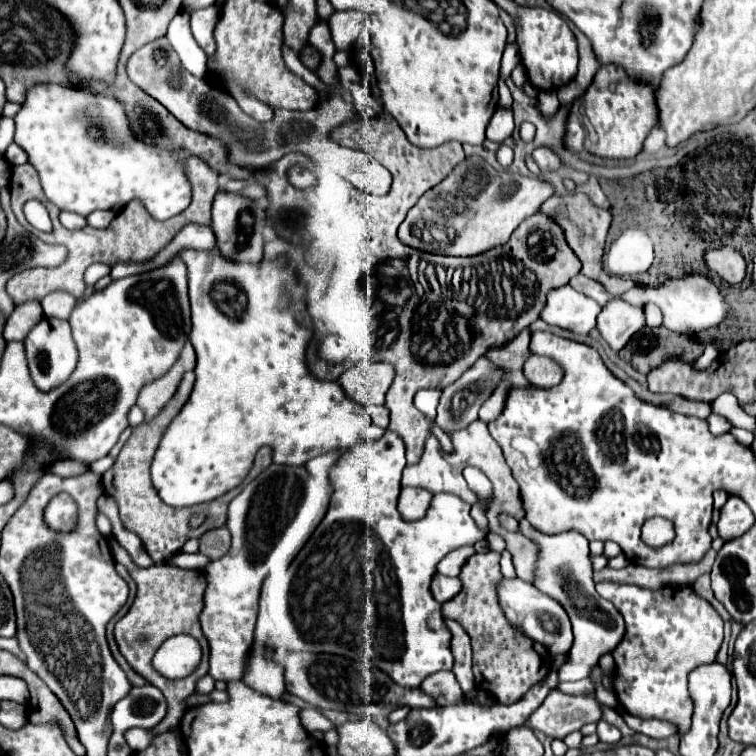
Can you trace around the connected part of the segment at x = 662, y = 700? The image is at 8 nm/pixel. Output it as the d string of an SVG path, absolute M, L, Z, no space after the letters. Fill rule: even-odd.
M603 581L595 587L601 597L615 603L627 625L623 641L611 653L617 669L613 677L617 699L631 715L673 723L681 737L689 731L693 713L687 675L695 667L715 661L723 643L723 619L705 599L691 595L691 586L649 591L636 585Z

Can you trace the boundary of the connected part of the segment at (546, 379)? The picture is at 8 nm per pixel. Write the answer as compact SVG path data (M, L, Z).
M531 355L525 361L523 373L529 379L529 383L539 385L539 387L558 385L564 375L563 369L557 367L557 363L553 363L553 359L543 357L543 355Z

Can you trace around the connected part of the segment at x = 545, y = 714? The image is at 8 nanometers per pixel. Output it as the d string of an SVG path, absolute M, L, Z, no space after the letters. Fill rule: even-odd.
M551 691L537 711L525 723L531 731L541 731L553 739L563 739L587 723L601 721L601 703L595 695L563 695Z

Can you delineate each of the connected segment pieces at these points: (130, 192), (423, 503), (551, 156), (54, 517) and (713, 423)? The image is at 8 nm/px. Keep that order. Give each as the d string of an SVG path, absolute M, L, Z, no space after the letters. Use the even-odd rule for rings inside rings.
M39 83L27 91L27 99L15 115L15 125L15 143L29 155L29 163L37 167L47 199L59 209L87 217L95 209L123 207L129 201L139 199L153 219L163 221L185 211L191 203L191 183L185 175L185 159L189 153L185 149L165 151L141 143L133 135L129 121L125 119L125 107L119 99L95 95L79 87Z
M403 487L399 495L399 513L403 519L421 519L429 509L433 493L415 487Z
M539 147L533 151L533 157L537 161L537 165L541 167L541 171L555 171L559 169L563 163L559 159L559 155L555 151L551 151L549 147Z
M65 493L51 499L45 509L45 521L55 531L71 531L77 521L77 505Z
M711 415L711 417L707 417L707 421L709 421L709 427L711 427L711 433L713 435L721 435L721 433L727 433L727 431L731 431L731 423L725 419L725 417L721 417L721 415Z

